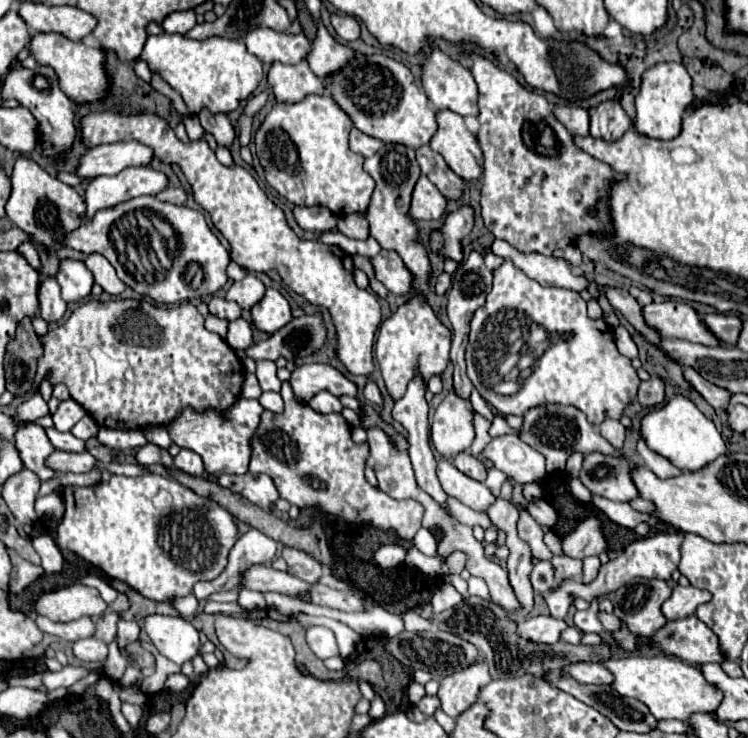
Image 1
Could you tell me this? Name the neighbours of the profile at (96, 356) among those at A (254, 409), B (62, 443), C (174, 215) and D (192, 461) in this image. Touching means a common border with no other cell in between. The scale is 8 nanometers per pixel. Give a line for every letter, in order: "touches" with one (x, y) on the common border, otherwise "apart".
A: touches (202, 411)
B: apart
C: touches (166, 305)
D: apart

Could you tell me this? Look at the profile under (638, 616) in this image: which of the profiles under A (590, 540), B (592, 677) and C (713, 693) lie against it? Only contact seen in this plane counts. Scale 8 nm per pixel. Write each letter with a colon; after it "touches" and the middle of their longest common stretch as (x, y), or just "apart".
A: apart
B: apart
C: apart

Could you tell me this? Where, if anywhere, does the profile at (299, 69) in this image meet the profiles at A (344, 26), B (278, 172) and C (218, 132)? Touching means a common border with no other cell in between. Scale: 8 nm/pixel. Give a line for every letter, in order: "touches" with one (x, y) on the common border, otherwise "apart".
A: apart
B: touches (303, 99)
C: apart

